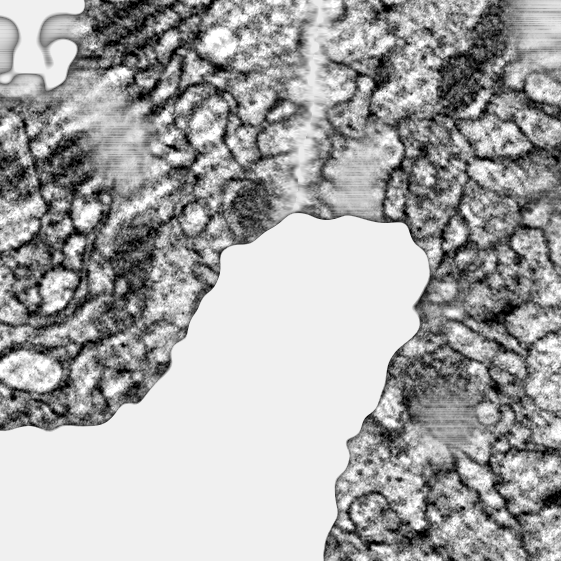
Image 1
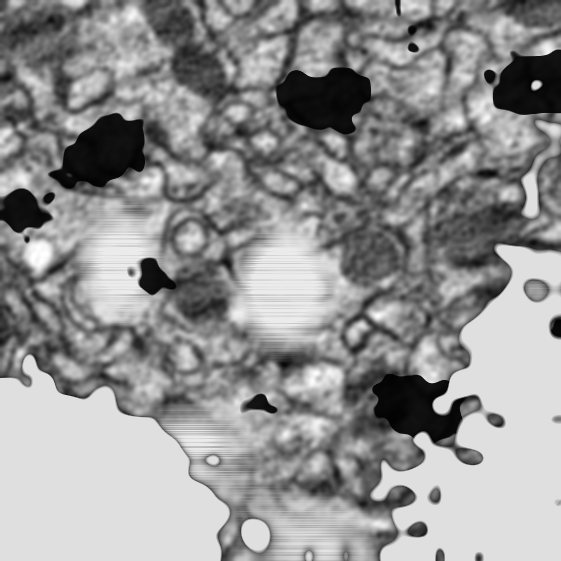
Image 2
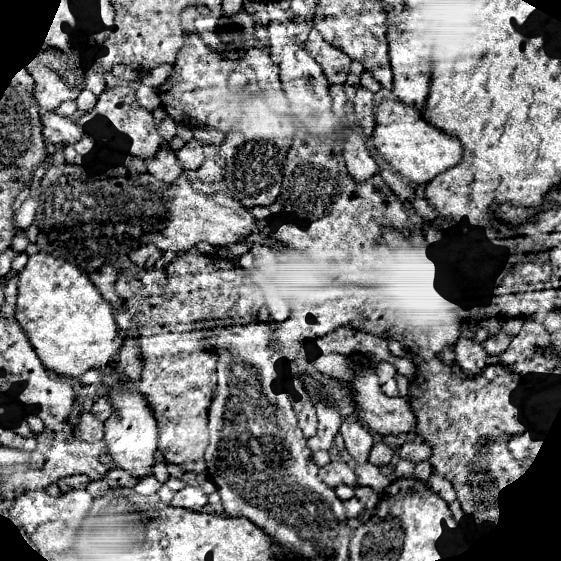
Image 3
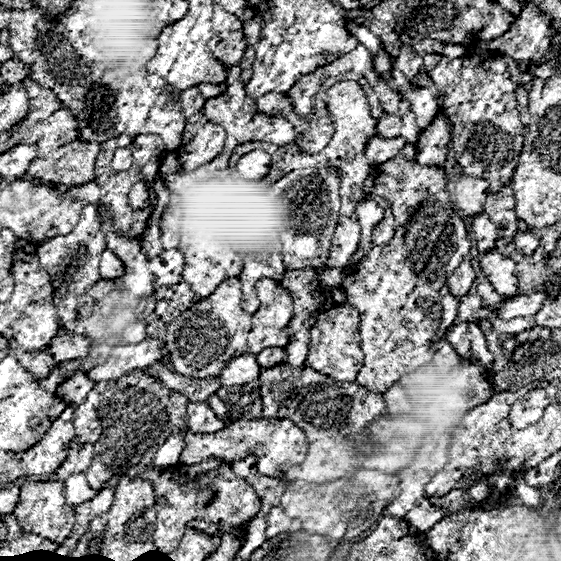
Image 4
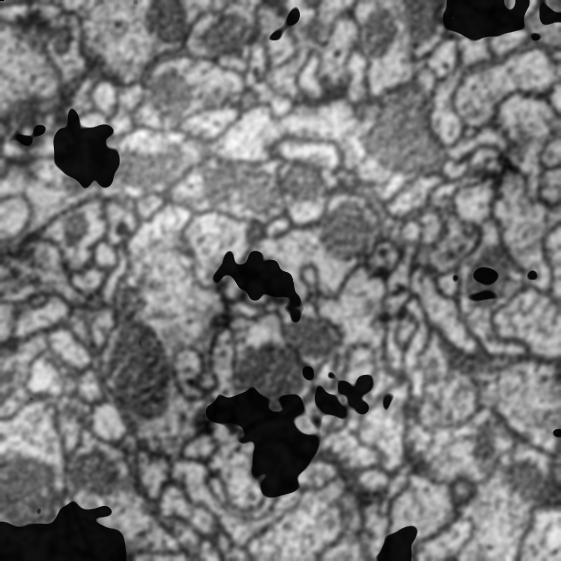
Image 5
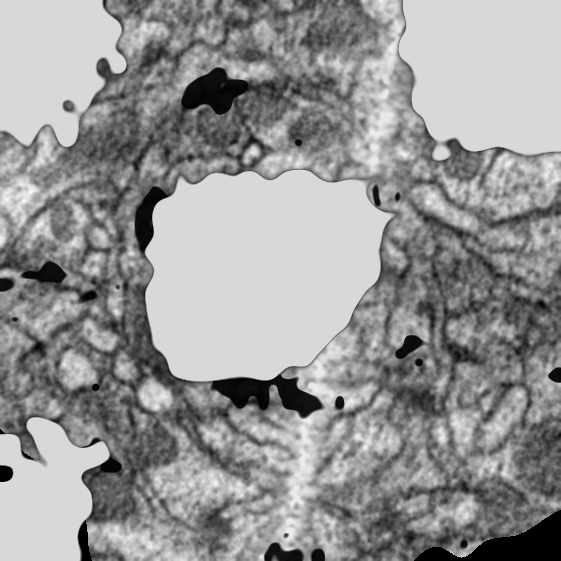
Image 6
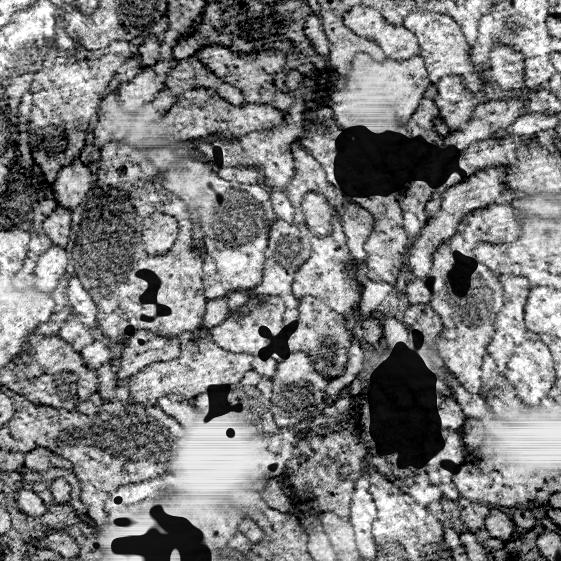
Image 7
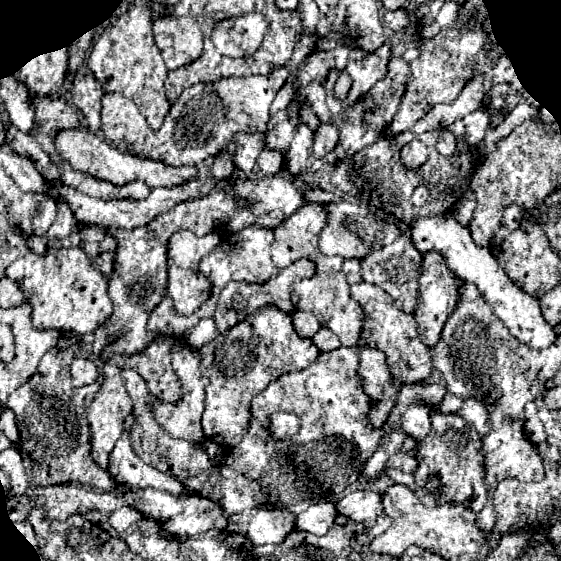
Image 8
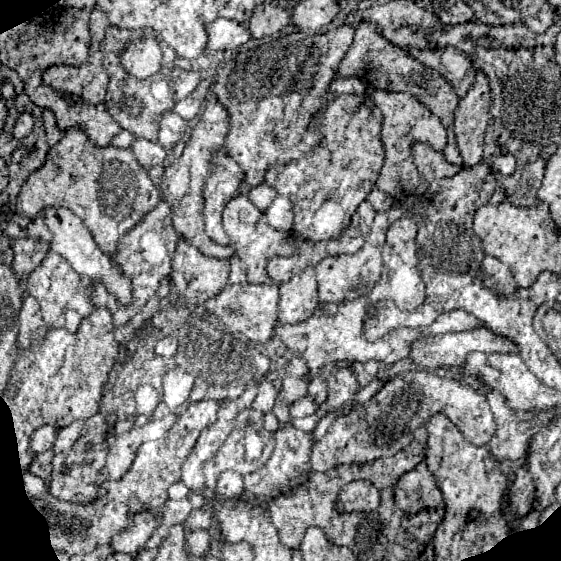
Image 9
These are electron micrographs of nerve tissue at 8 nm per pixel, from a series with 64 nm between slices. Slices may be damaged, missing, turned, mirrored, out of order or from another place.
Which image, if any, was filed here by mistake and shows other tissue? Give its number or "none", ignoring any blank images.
3

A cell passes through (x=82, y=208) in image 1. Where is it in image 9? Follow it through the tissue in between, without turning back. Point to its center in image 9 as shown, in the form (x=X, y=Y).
(x=315, y=13)

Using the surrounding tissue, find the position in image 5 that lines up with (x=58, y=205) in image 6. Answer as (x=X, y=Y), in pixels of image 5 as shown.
(x=79, y=214)

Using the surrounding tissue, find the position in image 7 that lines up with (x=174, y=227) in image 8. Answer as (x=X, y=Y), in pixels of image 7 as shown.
(x=384, y=225)

